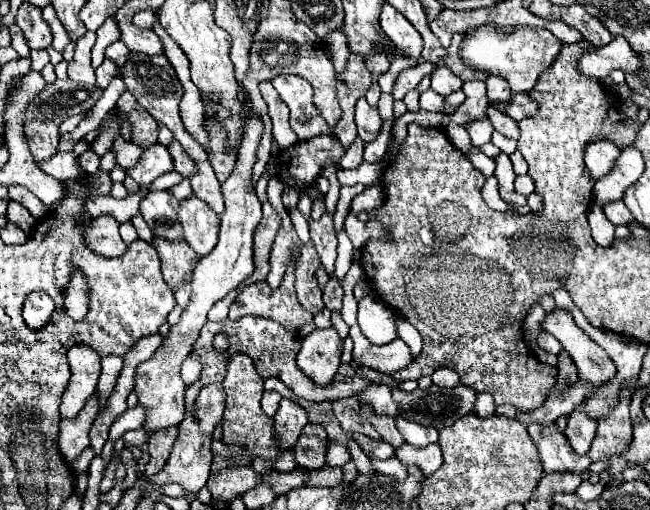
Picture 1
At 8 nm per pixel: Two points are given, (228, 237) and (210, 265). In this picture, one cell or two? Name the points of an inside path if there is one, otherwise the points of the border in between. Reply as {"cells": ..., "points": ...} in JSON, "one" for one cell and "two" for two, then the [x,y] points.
{"cells":"one","points":[[221,255]]}

